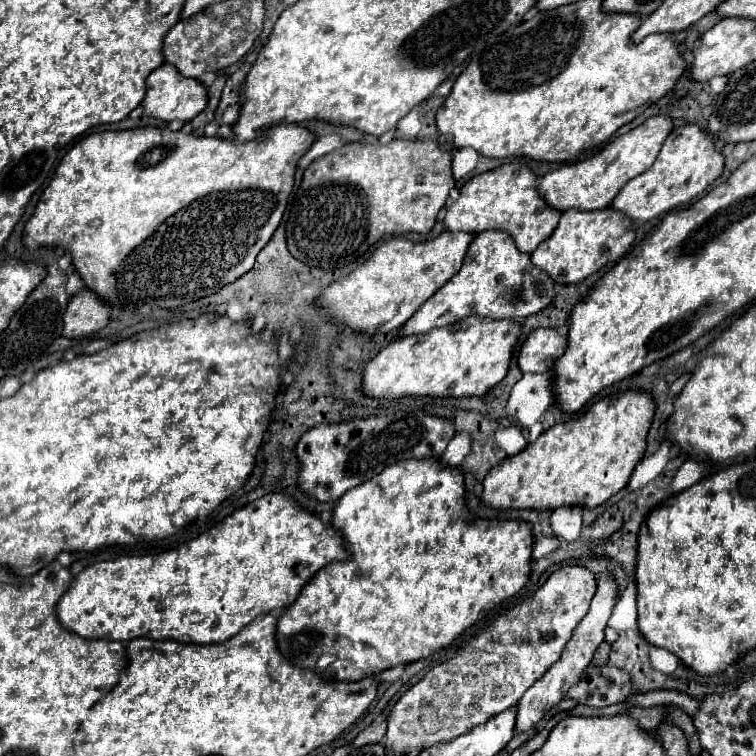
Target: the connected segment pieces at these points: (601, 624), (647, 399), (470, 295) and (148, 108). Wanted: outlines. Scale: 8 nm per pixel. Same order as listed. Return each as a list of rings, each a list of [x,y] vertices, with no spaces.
[[[601,572],[597,574],[597,592],[591,600],[591,606],[589,606],[589,612],[587,616],[577,624],[577,630],[573,632],[571,640],[567,642],[561,658],[523,694],[523,698],[519,700],[519,710],[517,710],[517,724],[515,724],[515,730],[517,732],[527,732],[531,730],[533,734],[533,728],[541,728],[543,726],[543,716],[545,712],[549,712],[553,706],[557,706],[561,702],[561,698],[567,694],[567,690],[579,682],[581,678],[581,672],[589,666],[597,646],[605,640],[605,626],[607,626],[607,620],[617,604],[617,592],[619,592],[619,584],[615,580],[613,574],[609,572]]]
[[[629,390],[595,402],[583,416],[545,430],[521,454],[497,464],[483,480],[481,500],[491,508],[595,508],[627,486],[645,454],[647,432],[655,414],[651,394]]]
[[[485,230],[471,242],[463,266],[457,276],[443,284],[401,328],[401,334],[425,334],[427,330],[455,324],[467,316],[481,318],[513,318],[523,320],[553,302],[553,280],[535,268],[531,256],[519,252],[513,238],[501,230]]]
[[[163,64],[157,70],[153,70],[147,78],[147,96],[143,100],[143,106],[145,106],[143,114],[159,118],[163,122],[171,122],[171,120],[187,120],[189,122],[199,112],[205,110],[207,102],[209,102],[207,88],[199,80],[185,78],[171,64]]]

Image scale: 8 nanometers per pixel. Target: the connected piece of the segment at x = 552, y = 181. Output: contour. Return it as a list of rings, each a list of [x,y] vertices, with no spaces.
[[[665,114],[645,120],[641,126],[629,130],[623,136],[617,136],[603,148],[599,148],[589,158],[583,158],[573,164],[551,170],[539,180],[539,194],[545,202],[561,212],[569,208],[577,210],[601,210],[613,202],[617,192],[635,176],[643,174],[655,162],[665,138],[673,130],[673,120]]]

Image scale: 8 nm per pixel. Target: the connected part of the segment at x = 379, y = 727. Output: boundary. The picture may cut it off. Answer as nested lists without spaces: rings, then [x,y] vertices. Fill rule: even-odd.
[[[375,720],[371,726],[367,726],[353,742],[353,748],[365,746],[365,744],[373,744],[373,742],[381,742],[385,738],[385,730],[387,730],[387,720]]]

